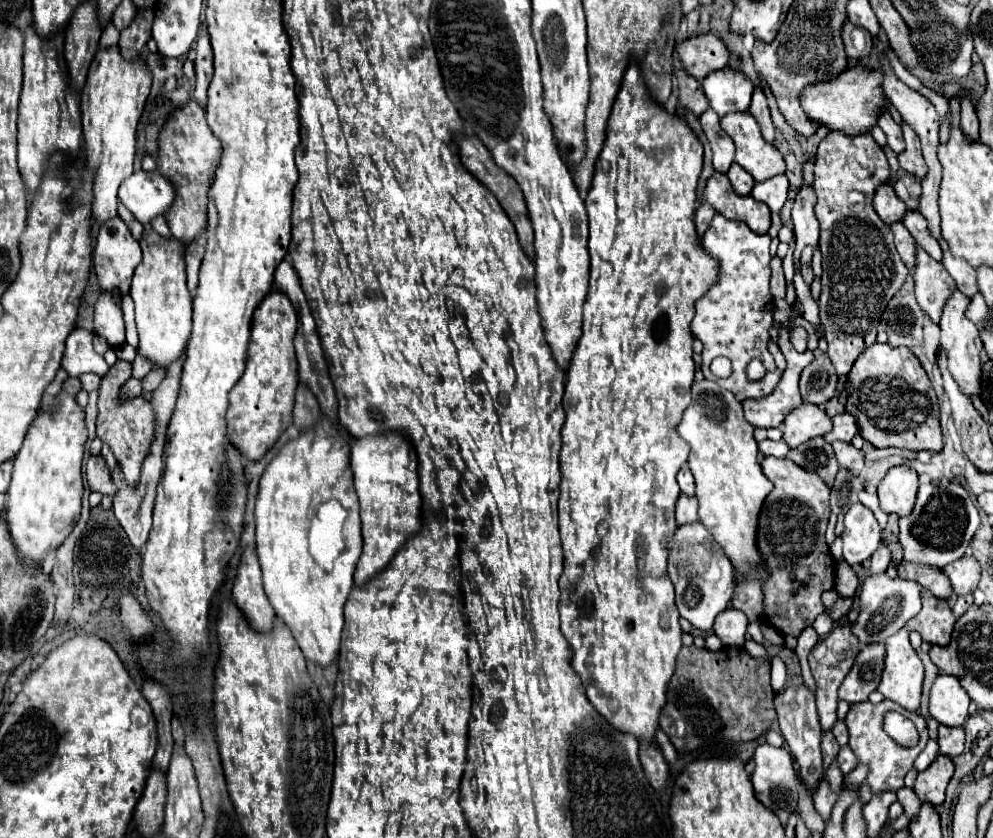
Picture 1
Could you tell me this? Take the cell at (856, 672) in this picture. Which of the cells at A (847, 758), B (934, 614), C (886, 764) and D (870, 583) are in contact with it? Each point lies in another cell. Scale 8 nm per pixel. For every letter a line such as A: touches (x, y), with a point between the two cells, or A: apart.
A: apart
B: apart
C: touches (859, 702)
D: touches (871, 644)

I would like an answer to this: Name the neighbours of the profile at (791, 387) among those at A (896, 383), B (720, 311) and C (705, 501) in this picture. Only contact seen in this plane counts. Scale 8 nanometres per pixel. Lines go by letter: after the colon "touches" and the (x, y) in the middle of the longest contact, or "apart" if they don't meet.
A: apart
B: touches (767, 394)
C: touches (744, 416)

